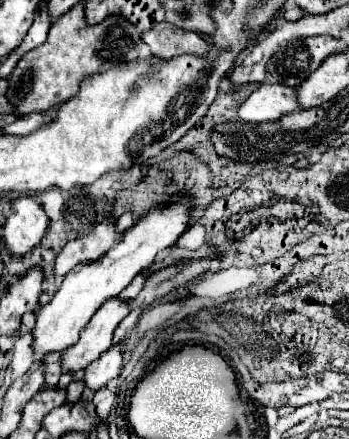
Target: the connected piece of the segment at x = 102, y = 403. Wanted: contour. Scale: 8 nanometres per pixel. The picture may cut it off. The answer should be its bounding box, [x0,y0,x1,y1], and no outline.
[93,385,117,421]

